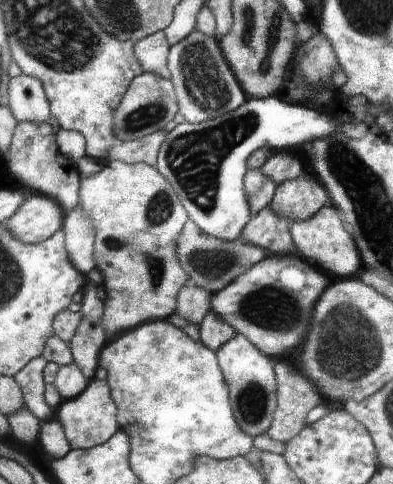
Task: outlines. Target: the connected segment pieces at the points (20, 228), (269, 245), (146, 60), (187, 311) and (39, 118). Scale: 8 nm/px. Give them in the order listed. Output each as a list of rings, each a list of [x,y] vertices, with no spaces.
[[[33,194],[14,216],[4,221],[4,226],[26,244],[36,244],[48,240],[55,232],[63,228],[67,213],[64,208],[44,196]]]
[[[270,206],[260,210],[242,230],[242,240],[246,244],[264,248],[267,256],[297,255],[290,234],[291,221],[278,218]]]
[[[158,31],[135,43],[136,58],[140,60],[144,71],[156,72],[162,78],[170,78],[167,65],[169,47],[164,31]]]
[[[188,282],[178,292],[176,314],[190,324],[199,326],[211,310],[212,295],[204,288]]]
[[[20,74],[12,77],[8,108],[12,110],[17,122],[48,122],[51,115],[51,103],[47,99],[43,84],[32,76]]]

